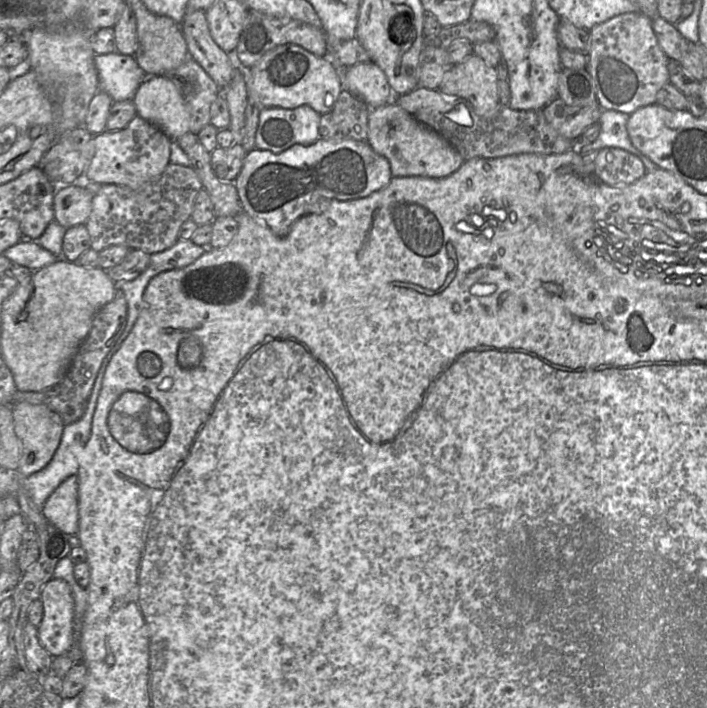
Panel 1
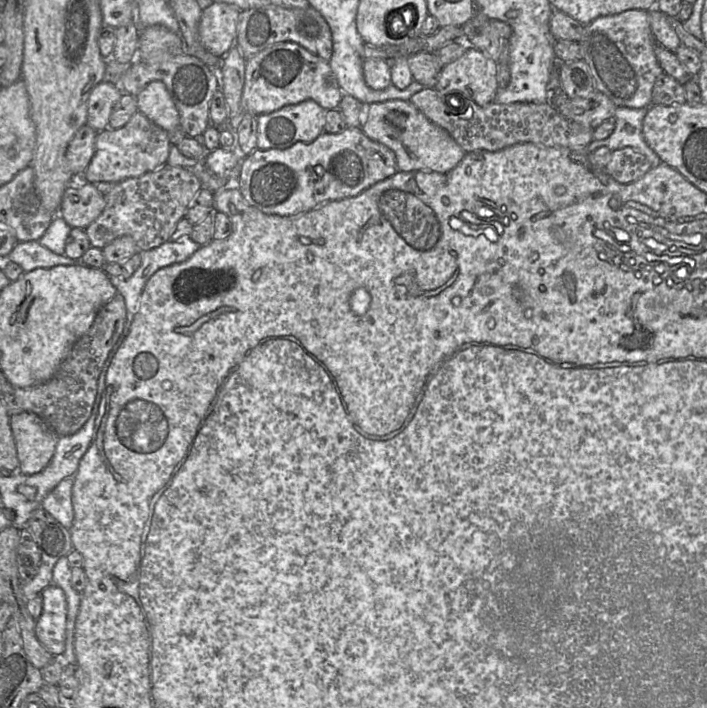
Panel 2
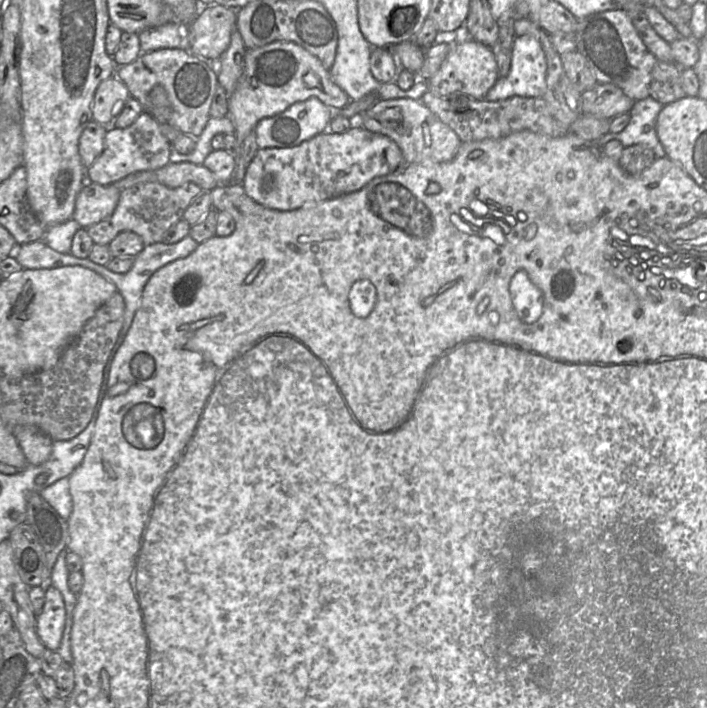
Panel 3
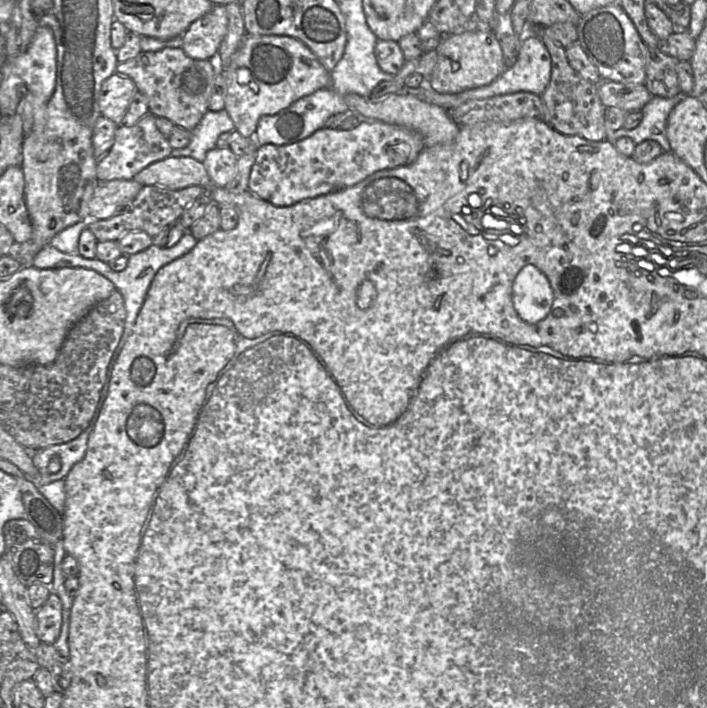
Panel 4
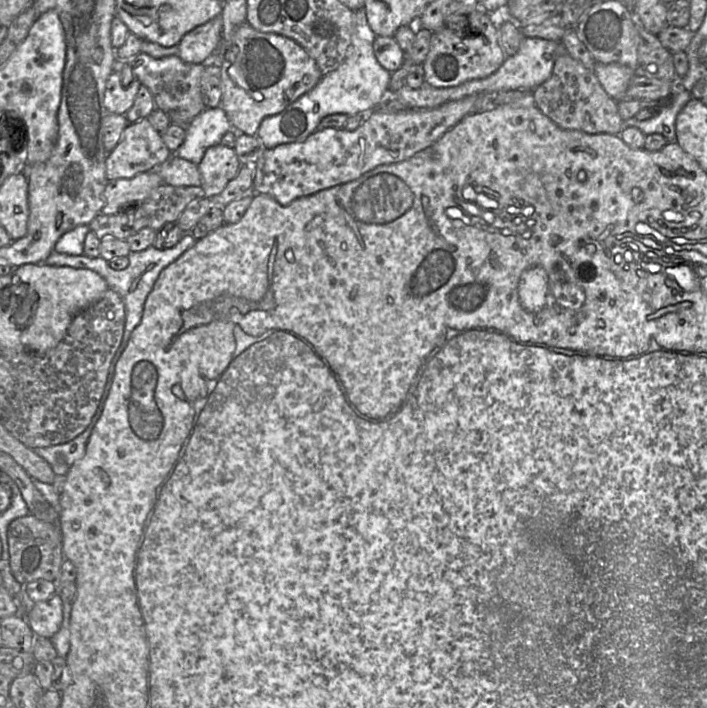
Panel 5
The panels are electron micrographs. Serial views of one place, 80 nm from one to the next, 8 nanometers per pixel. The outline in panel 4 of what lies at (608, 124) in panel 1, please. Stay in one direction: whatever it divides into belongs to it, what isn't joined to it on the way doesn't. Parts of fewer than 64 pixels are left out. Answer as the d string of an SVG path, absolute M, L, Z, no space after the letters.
M682 91L671 98L653 96L641 109L642 120L633 129L621 127L606 136L606 140L615 143L618 138L628 137L637 145L645 140L658 142L664 152L670 151L669 141L666 136L667 119L672 109L682 100L685 95Z

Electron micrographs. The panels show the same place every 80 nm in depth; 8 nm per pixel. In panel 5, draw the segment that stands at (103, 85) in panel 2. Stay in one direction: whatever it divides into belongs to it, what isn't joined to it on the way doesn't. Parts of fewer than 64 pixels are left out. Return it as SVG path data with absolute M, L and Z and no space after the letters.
M114 71L108 77L104 92L104 106L107 112L125 115L133 106L140 86L140 82L133 76Z

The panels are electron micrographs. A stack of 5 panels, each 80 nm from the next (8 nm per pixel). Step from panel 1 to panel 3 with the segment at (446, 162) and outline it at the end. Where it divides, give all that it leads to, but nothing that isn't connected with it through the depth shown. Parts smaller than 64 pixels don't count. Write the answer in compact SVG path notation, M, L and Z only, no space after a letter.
M410 98L378 100L361 113L361 126L391 138L401 149L407 164L450 161L455 157L462 143L457 134L420 100Z

